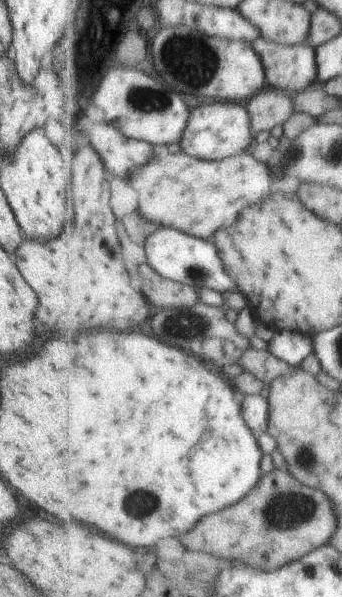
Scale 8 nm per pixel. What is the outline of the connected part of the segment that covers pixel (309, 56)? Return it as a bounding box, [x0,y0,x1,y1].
[253,37,318,92]

